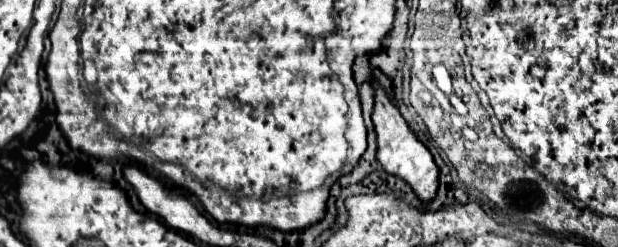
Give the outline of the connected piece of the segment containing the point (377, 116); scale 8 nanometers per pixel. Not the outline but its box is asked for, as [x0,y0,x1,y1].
[372,89,440,203]

